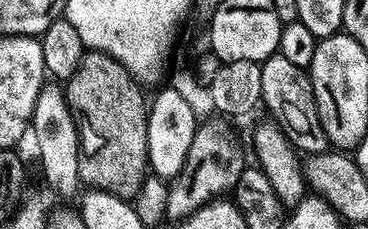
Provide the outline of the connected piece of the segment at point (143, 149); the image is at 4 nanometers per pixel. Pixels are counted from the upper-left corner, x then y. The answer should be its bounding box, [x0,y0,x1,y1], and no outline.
[63,52,149,199]

